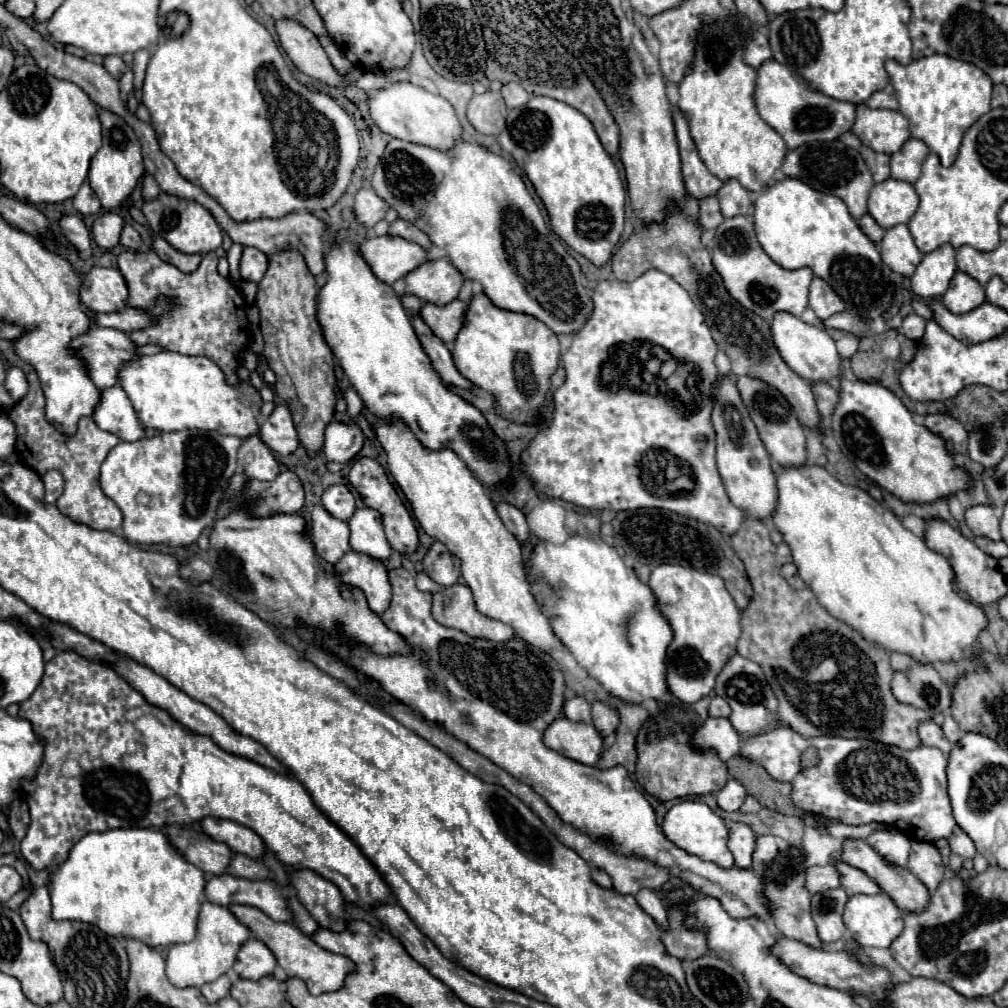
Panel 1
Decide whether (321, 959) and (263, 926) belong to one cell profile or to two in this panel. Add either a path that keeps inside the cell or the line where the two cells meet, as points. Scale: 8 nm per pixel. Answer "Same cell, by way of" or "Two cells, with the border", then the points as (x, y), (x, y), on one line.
Same cell, by way of (295, 945), (280, 931)

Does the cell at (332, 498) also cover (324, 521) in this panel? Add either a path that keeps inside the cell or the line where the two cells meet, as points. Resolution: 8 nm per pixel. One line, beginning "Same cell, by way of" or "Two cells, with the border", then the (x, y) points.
Two cells, with the border (321, 503), (321, 505), (324, 506), (324, 508), (330, 514), (332, 514), (334, 518), (338, 518), (338, 520), (343, 520), (344, 522), (347, 522)

